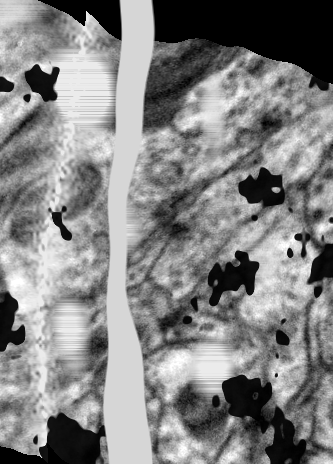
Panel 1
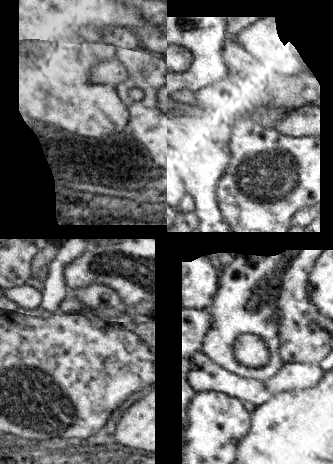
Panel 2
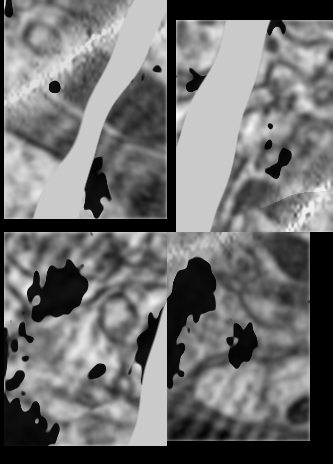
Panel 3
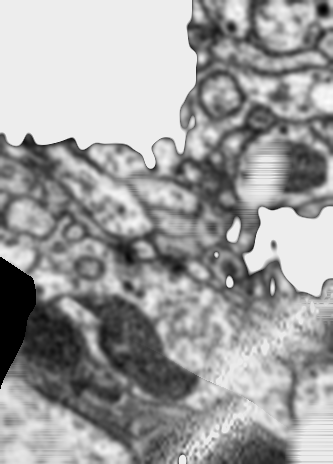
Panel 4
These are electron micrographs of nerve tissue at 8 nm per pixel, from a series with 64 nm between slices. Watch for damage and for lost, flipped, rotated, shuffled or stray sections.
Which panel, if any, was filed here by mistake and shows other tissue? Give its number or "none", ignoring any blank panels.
none

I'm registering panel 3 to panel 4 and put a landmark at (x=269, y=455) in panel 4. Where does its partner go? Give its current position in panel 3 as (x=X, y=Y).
(x=217, y=436)

